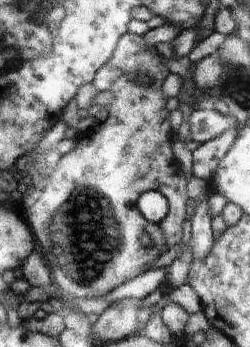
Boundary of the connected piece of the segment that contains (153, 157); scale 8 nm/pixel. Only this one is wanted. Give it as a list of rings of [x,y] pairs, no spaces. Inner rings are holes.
[[[127,33],[118,40],[117,50],[108,65],[121,74],[111,83],[113,98],[106,106],[107,120],[99,122],[92,133],[77,139],[73,150],[60,156],[53,168],[55,172],[47,178],[43,194],[27,210],[27,220],[31,220],[31,228],[35,228],[35,236],[39,236],[41,256],[49,266],[53,282],[75,298],[106,295],[134,276],[139,276],[145,268],[155,269],[155,264],[159,264],[159,260],[171,252],[172,246],[184,244],[183,228],[187,228],[185,222],[191,220],[191,200],[187,194],[187,184],[191,184],[191,180],[187,180],[187,172],[183,172],[179,156],[175,156],[176,131],[171,128],[171,115],[167,111],[168,98],[163,96],[163,88],[160,87],[163,80],[171,76],[171,68],[163,63],[162,58],[156,45],[147,45],[141,35]],[[132,73],[147,73],[152,82],[149,85],[138,85]],[[149,190],[159,191],[168,200],[167,216],[158,223],[149,222],[137,210],[137,196]],[[141,234],[151,236],[151,246],[142,247],[139,244]]]

